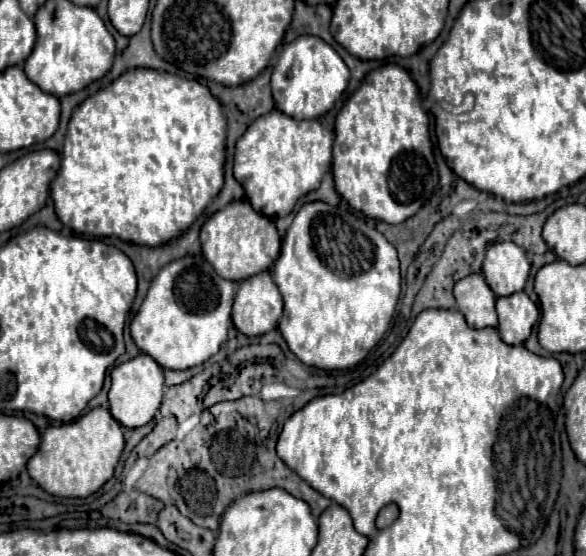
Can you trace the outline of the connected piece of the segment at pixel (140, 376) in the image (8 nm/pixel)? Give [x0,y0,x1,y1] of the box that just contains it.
[109,354,163,428]

